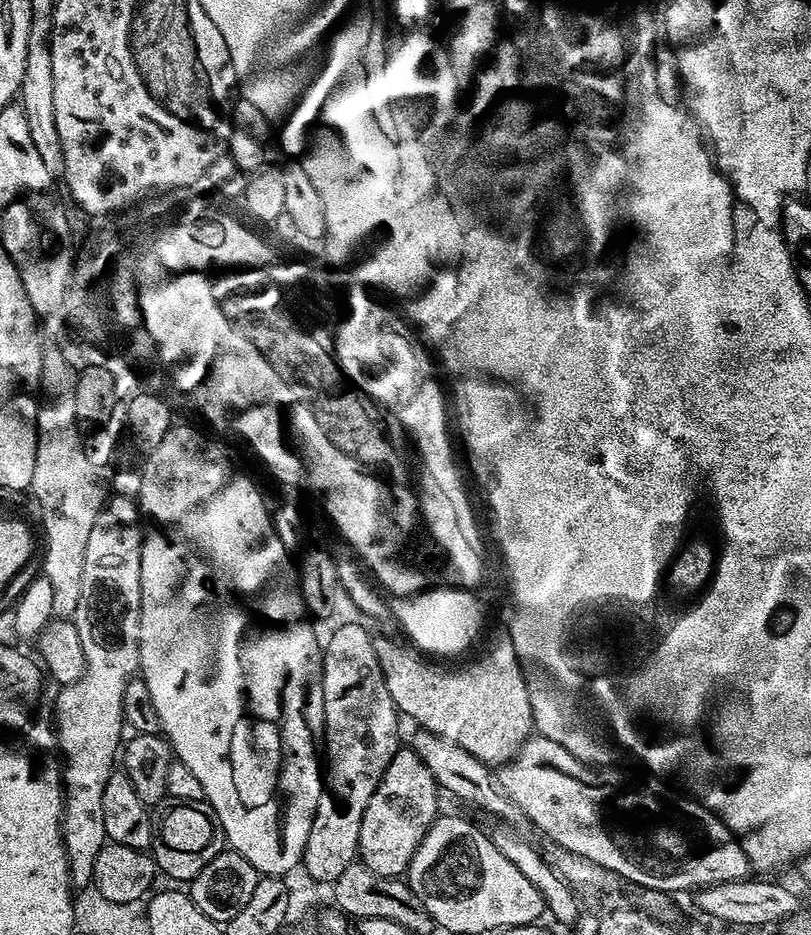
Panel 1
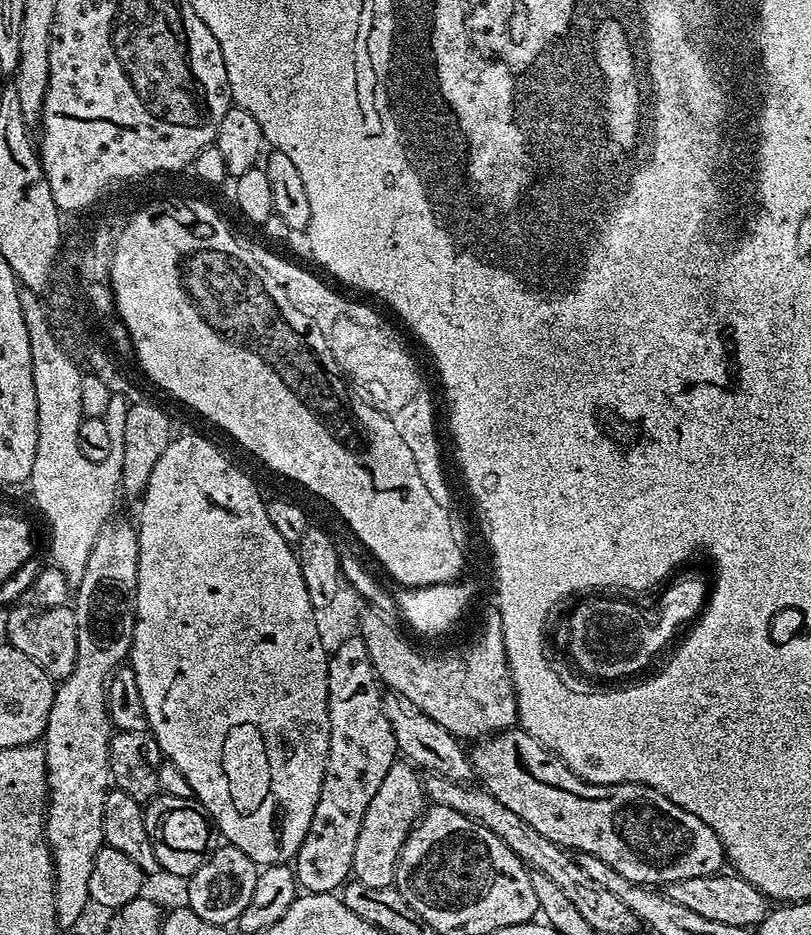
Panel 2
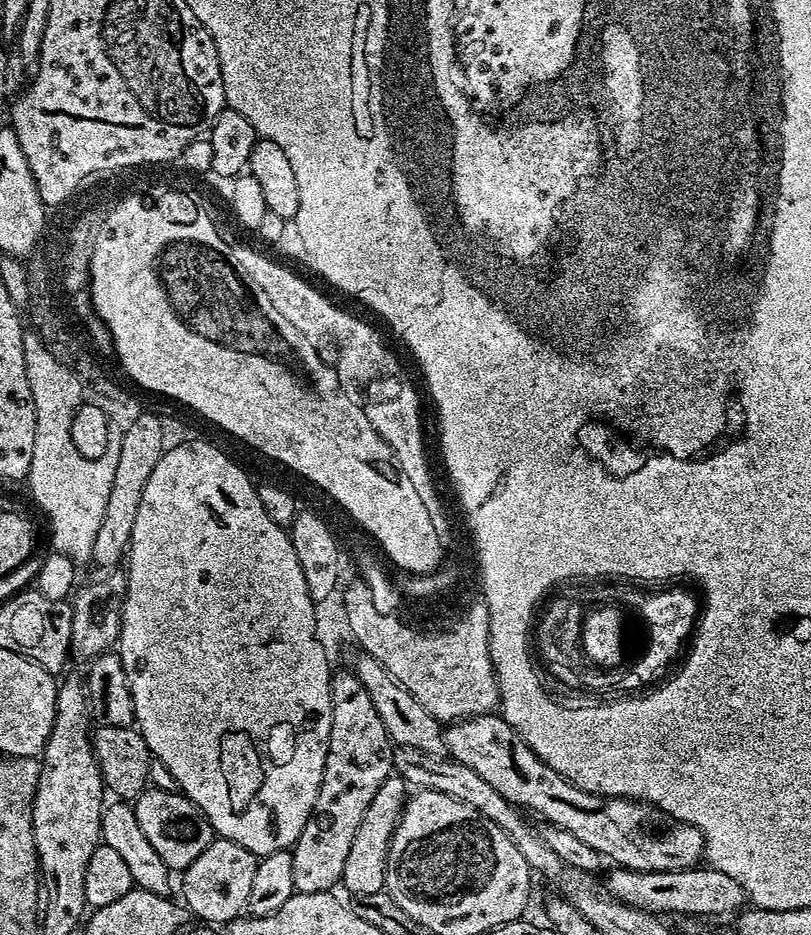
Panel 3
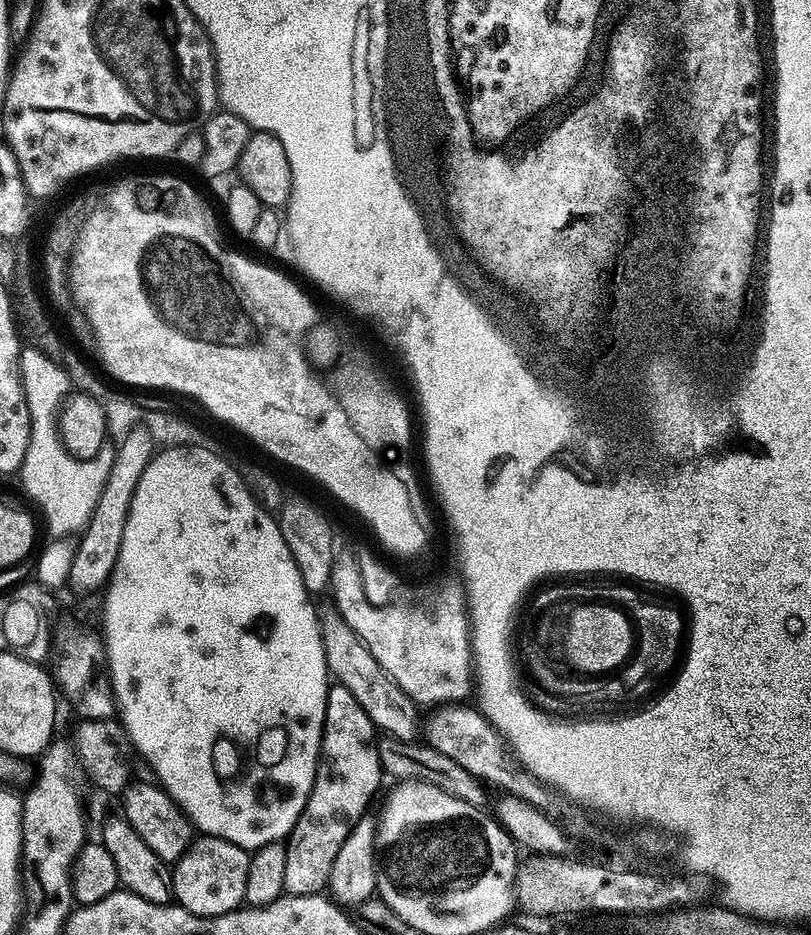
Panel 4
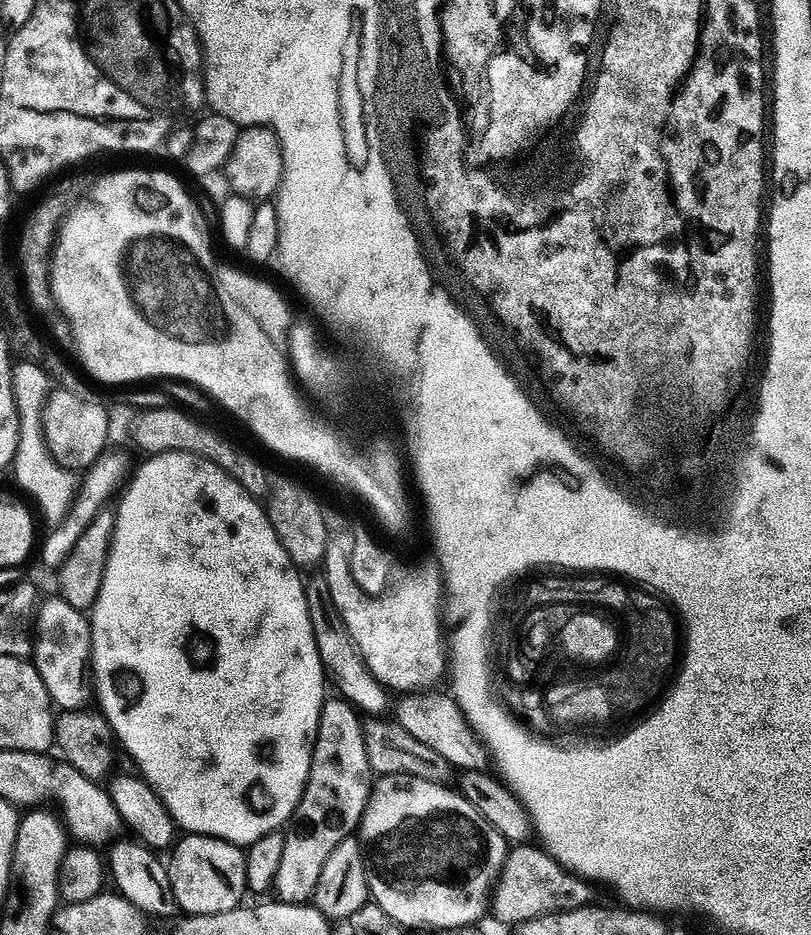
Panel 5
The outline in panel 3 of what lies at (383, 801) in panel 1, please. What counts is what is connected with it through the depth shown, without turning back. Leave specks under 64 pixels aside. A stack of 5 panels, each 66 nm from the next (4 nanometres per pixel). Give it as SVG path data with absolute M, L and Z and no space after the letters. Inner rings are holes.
M393 774L388 776L386 782L379 787L358 831L351 842L350 851L347 854L346 864L343 866L341 883L343 887L357 890L359 897L366 897L376 892L383 891L385 880L385 862L388 859L388 844L392 840L393 830L403 811L403 802L408 794L407 783L400 776Z

